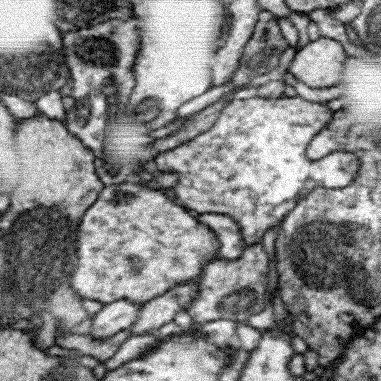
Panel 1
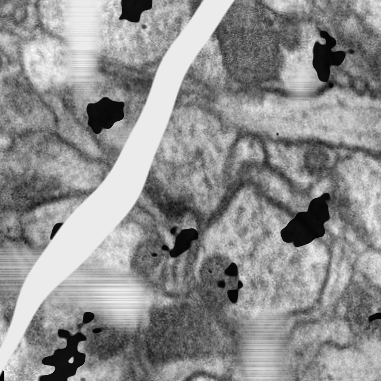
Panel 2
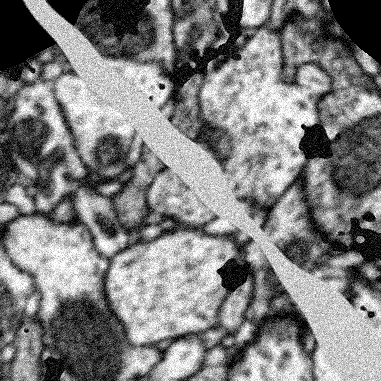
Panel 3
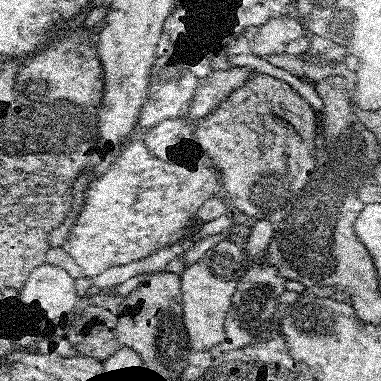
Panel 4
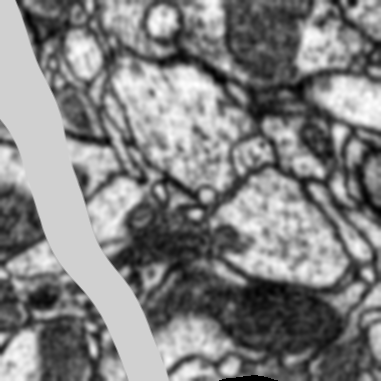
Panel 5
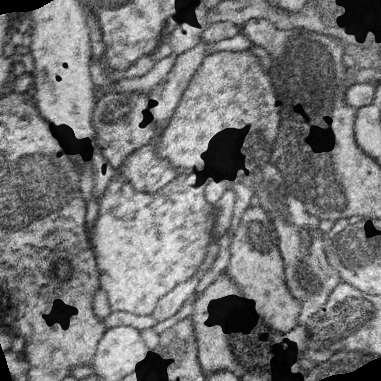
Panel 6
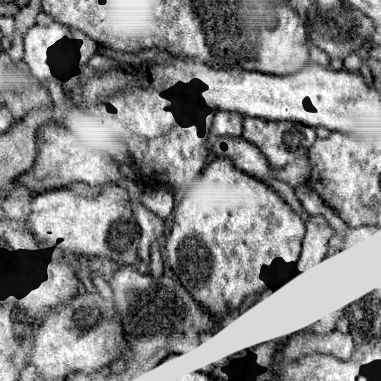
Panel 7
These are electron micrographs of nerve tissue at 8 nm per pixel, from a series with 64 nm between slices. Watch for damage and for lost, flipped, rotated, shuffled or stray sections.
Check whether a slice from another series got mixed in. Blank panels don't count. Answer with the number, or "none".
none

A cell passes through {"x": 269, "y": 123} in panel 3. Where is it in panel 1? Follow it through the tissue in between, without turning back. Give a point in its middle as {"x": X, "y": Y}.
{"x": 254, "y": 163}

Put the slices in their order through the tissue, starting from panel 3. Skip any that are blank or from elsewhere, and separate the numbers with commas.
3, 1, 5, 6, 4, 2, 7

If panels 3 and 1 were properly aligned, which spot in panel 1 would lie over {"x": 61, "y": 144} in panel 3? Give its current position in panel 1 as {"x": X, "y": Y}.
{"x": 119, "y": 77}

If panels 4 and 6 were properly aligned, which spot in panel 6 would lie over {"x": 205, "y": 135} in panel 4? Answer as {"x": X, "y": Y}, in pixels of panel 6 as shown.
{"x": 173, "y": 153}

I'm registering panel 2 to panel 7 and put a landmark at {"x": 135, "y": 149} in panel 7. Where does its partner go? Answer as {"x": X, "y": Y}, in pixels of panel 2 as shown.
{"x": 162, "y": 176}

